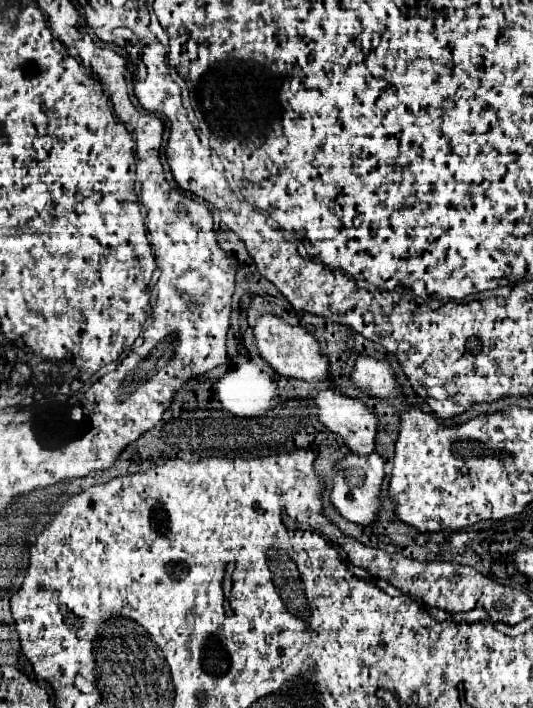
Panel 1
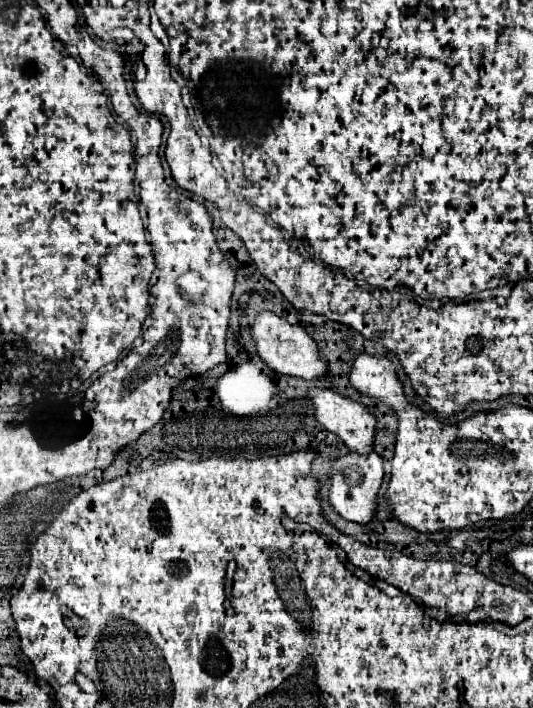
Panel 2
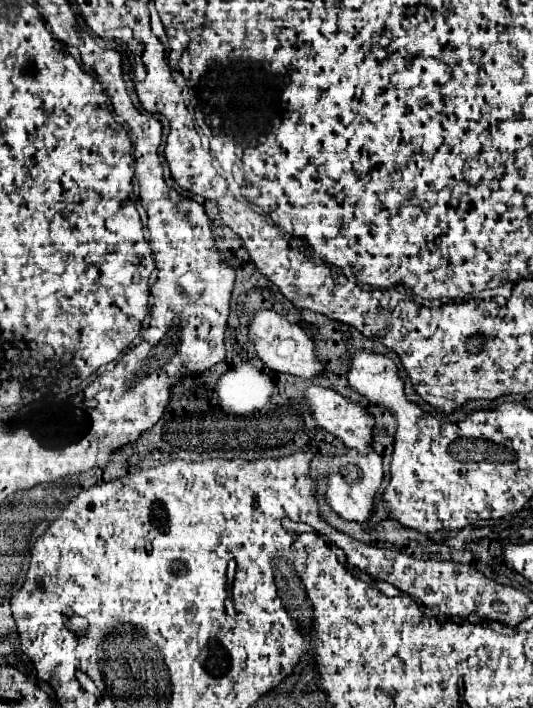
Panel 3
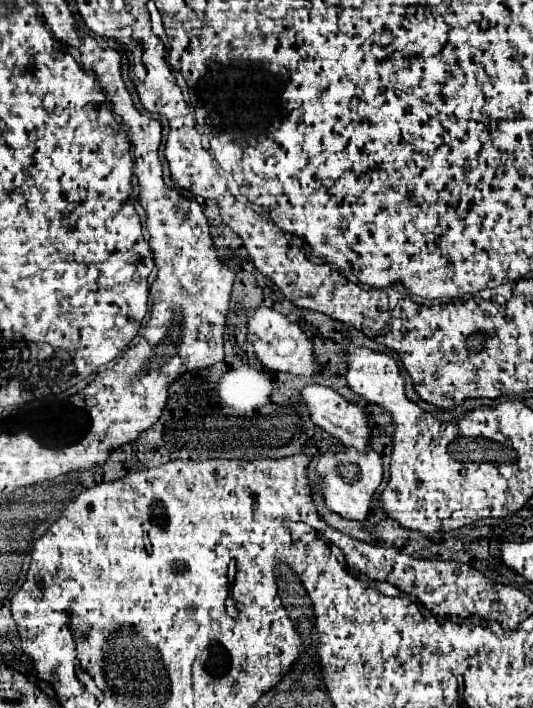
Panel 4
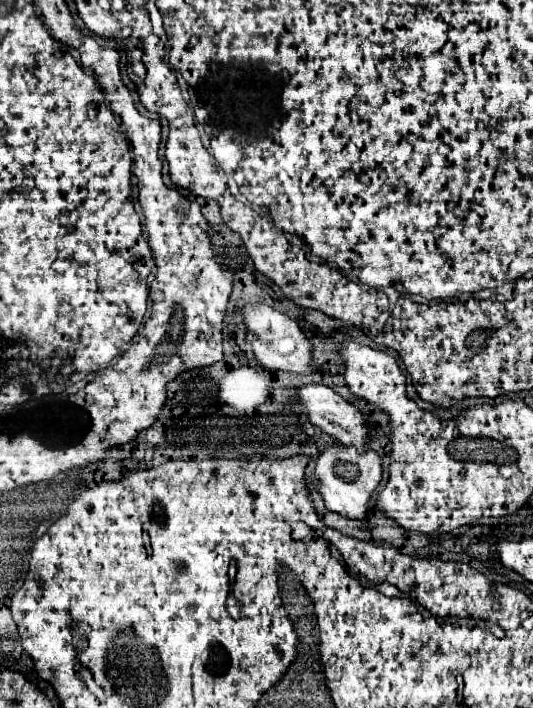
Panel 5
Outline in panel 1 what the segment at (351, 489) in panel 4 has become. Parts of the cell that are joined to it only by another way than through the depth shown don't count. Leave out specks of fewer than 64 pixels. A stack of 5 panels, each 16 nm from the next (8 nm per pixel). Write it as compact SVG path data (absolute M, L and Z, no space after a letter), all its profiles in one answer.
M374 452L370 456L356 456L356 454L348 454L344 460L340 460L336 464L338 474L334 478L334 488L330 492L332 504L336 506L336 510L350 522L356 522L360 526L368 526L374 524L378 520L378 512L382 502L380 498L380 490L382 490L382 478L384 478L384 460Z

